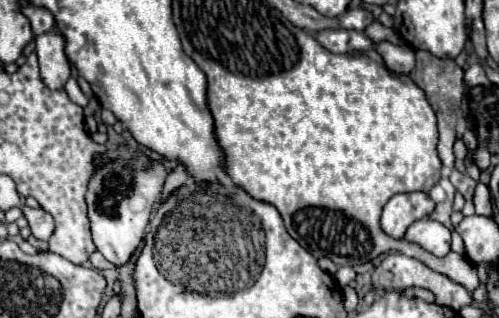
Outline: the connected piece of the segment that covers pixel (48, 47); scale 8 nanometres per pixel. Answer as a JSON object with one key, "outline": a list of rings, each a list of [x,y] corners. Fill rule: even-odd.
{"outline":[[[45,32],[41,36],[35,36],[35,52],[39,58],[43,84],[51,90],[63,88],[67,78],[71,76],[71,66],[63,52],[63,36],[59,36],[57,32]]]}

